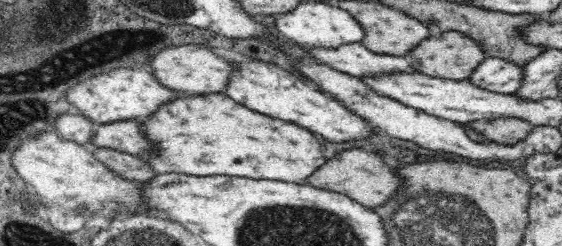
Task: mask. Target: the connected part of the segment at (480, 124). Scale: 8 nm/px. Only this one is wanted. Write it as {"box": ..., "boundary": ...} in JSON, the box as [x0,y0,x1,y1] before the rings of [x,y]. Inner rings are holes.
{"box":[468,118,533,149],"boundary":[[[518,118],[478,120],[468,123],[469,127],[485,135],[488,140],[516,149],[516,144],[532,131],[533,125]]]}

